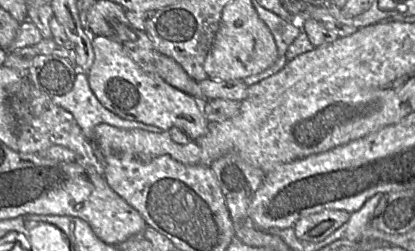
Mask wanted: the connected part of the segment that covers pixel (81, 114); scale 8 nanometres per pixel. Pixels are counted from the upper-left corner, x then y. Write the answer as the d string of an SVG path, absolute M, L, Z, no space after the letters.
M78 71L73 88L62 96L52 96L56 105L70 112L83 133L93 138L94 128L99 124L108 124L119 129L140 129L152 133L162 132L156 126L129 121L105 108L92 92L87 74Z

